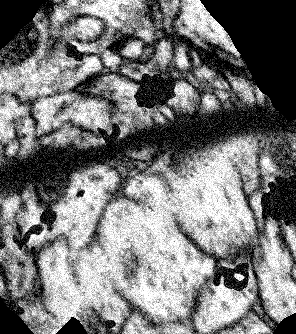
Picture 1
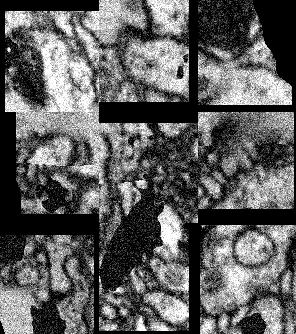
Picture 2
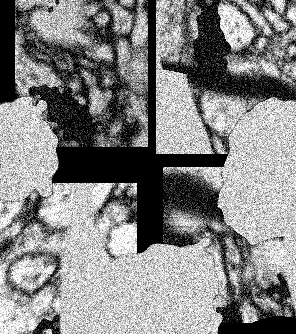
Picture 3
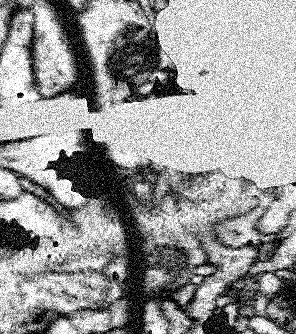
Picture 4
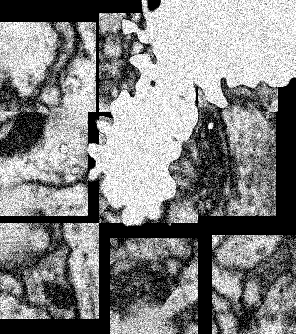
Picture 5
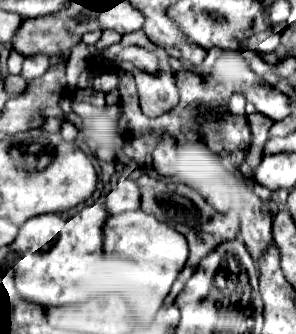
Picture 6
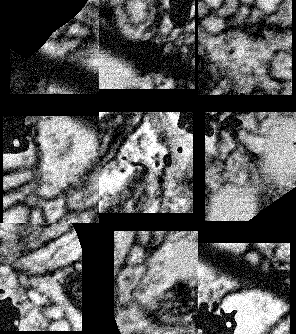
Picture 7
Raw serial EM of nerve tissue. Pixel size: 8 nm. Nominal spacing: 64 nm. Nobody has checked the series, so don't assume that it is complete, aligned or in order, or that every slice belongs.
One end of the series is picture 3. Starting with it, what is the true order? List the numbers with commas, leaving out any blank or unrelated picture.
3, 2, 7, 5, 4, 6, 1

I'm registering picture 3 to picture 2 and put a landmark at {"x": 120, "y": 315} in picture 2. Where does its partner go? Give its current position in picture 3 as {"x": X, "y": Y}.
{"x": 107, "y": 20}

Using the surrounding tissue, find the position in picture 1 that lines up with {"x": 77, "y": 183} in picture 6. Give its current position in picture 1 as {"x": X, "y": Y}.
{"x": 101, "y": 179}

